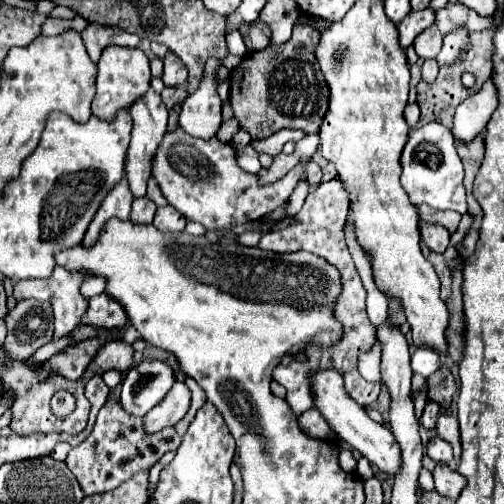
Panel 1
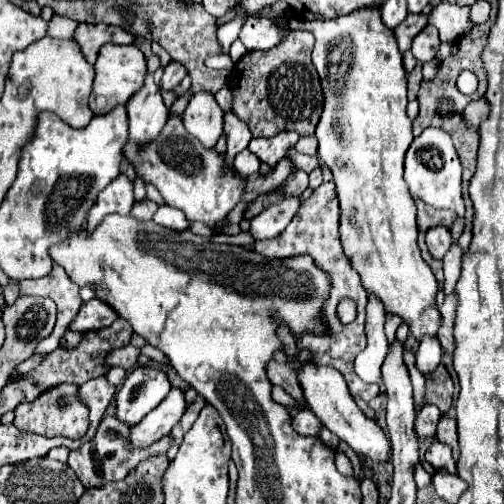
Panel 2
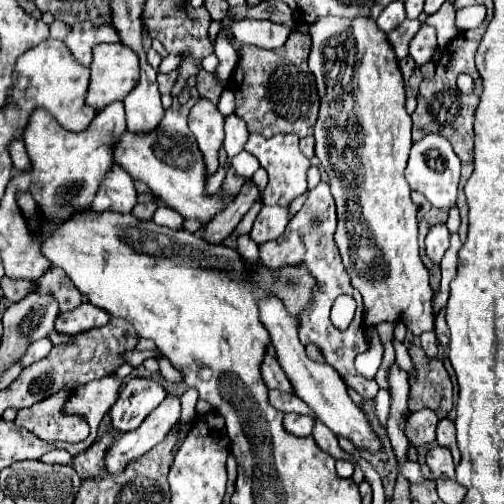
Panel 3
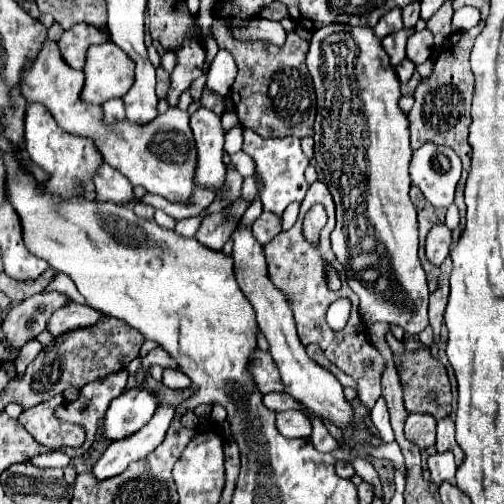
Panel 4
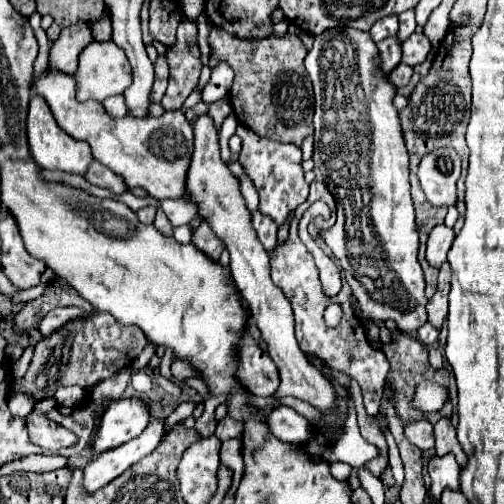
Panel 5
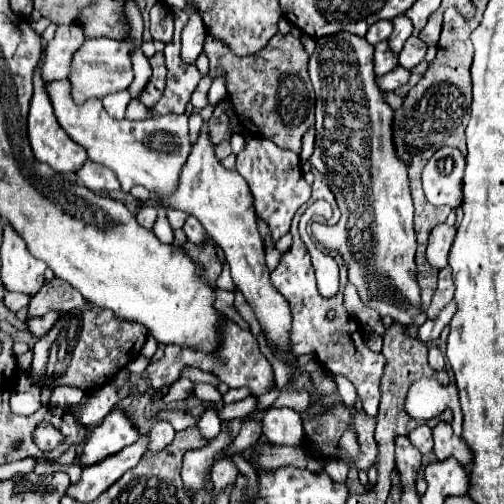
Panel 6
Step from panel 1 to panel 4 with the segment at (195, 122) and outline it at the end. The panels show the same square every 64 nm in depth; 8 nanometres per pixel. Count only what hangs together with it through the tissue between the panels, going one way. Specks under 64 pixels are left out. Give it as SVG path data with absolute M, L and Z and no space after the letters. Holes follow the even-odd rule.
M200 106L190 116L190 128L194 132L198 148L196 184L212 186L216 188L216 192L220 192L226 176L226 168L222 162L222 148L224 148L222 120L210 108Z

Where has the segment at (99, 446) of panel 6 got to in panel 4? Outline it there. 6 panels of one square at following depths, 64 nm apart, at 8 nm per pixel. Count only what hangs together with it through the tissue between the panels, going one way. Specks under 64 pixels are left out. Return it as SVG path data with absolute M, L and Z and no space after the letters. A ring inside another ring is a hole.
M142 386L126 388L122 396L112 400L104 416L104 436L108 440L122 440L140 430L156 412L160 400Z

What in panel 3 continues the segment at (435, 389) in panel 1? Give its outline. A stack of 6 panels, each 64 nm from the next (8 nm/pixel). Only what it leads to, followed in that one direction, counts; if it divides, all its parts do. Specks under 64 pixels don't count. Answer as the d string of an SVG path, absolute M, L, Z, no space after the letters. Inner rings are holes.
M418 346L410 348L410 356L418 370L418 376L410 378L410 410L432 408L440 418L444 418L452 408L452 382L442 360L428 362Z

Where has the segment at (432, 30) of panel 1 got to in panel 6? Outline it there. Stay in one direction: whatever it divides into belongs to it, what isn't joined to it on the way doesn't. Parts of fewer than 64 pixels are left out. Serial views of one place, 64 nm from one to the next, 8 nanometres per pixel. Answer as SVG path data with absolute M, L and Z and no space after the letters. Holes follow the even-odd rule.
M410 36L410 38L406 40L402 52L398 54L398 60L400 60L400 64L402 64L404 68L410 70L410 68L414 68L416 64L420 64L420 62L424 60L426 50L428 50L428 46L426 46L418 36Z

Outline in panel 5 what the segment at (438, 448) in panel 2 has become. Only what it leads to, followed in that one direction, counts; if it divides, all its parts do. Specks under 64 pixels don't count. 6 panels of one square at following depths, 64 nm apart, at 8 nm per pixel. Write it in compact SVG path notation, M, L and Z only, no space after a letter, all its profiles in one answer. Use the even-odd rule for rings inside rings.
M446 454L446 456L434 456L430 462L428 462L428 474L432 478L432 486L430 486L430 496L432 500L434 498L440 498L442 490L444 488L452 488L452 490L458 490L458 474L460 474L460 466L456 464L454 456L452 454Z

